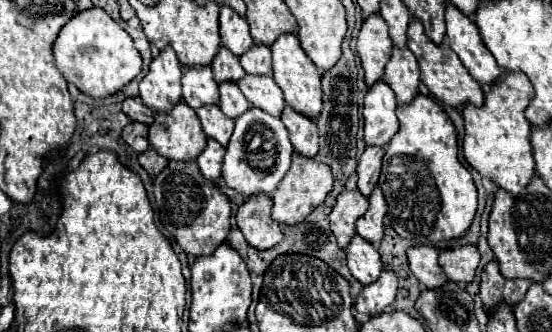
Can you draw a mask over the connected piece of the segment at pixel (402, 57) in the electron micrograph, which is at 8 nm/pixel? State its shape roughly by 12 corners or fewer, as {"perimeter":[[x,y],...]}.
{"perimeter":[[393,47],[383,81],[397,103],[419,93],[419,65],[405,47]]}

